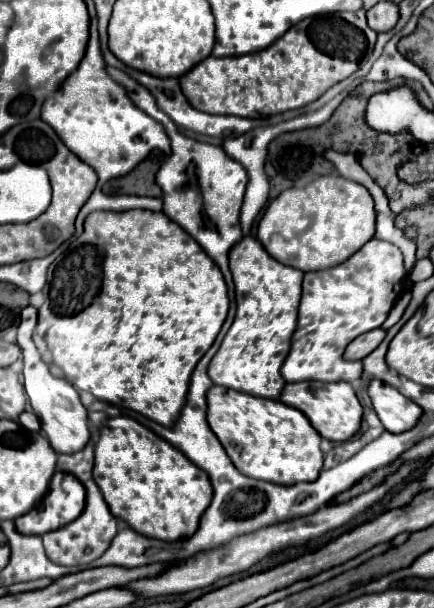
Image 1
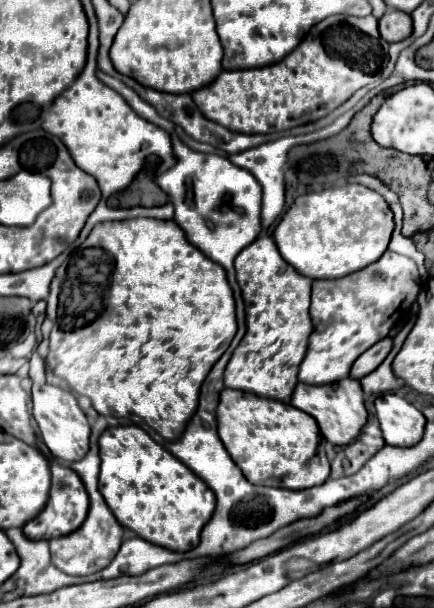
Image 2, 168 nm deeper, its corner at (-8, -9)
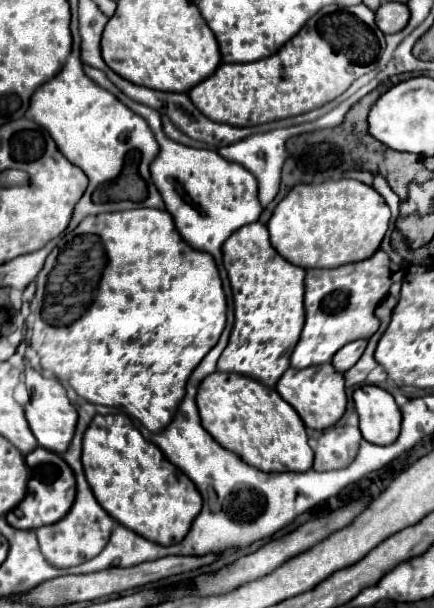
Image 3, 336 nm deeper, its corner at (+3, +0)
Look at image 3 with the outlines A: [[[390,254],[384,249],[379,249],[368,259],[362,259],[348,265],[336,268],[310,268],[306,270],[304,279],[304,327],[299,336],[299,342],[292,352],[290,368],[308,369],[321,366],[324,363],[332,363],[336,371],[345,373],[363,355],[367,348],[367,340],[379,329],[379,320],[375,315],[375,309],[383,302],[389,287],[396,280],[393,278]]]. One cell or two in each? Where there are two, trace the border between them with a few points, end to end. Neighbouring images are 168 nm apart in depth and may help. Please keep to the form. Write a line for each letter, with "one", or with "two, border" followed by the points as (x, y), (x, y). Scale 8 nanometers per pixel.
A: two, border (368, 339), (357, 338), (347, 342), (332, 357), (331, 361)

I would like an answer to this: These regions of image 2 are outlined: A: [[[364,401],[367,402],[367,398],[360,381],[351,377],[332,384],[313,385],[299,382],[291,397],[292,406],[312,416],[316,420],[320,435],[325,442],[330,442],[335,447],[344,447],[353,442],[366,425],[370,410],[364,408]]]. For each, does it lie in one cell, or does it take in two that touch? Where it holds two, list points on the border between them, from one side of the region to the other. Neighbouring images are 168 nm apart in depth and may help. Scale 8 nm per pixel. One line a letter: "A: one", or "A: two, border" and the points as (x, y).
A: one

